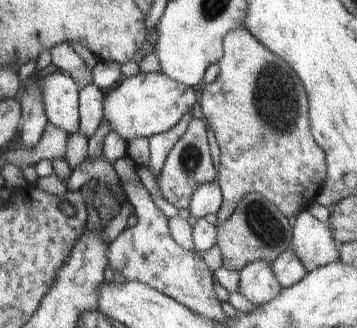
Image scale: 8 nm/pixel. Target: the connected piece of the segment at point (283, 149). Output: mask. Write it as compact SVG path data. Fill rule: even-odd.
M235 29L223 39L224 53L219 60L219 75L212 83L201 87L201 110L211 130L215 132L220 160L216 167L216 181L222 194L221 208L216 212L217 224L225 224L235 212L237 203L246 194L258 194L273 203L283 216L289 218L299 214L315 201L324 186L327 163L323 150L311 136L307 116L307 94L297 74L275 56L249 30Z

